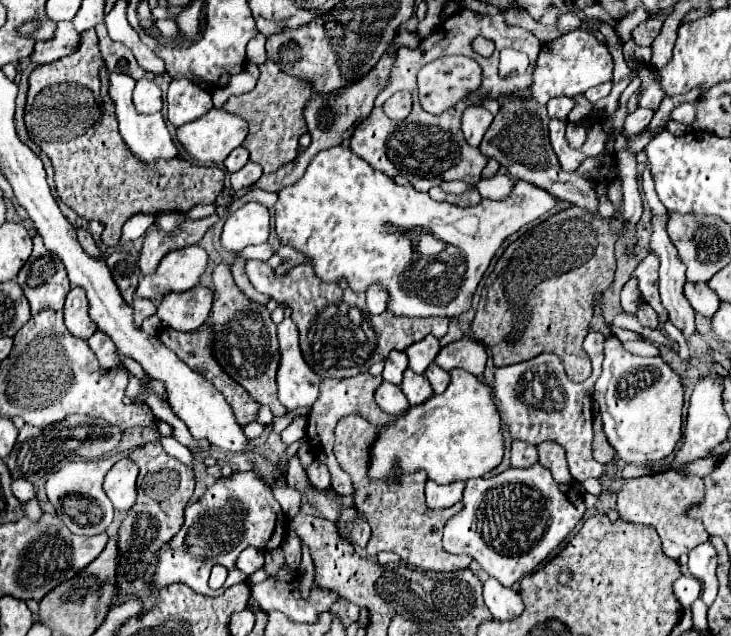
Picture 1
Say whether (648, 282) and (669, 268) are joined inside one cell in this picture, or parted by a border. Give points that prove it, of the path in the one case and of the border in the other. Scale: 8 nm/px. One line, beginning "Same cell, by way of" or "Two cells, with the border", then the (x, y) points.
Two cells, with the border (651, 253), (657, 255), (657, 259), (659, 261), (659, 293), (661, 303), (664, 305), (665, 311), (667, 311), (668, 313), (669, 319)

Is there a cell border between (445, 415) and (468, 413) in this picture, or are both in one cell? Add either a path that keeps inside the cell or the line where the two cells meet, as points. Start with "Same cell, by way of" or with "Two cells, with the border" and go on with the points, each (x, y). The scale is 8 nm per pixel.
Same cell, by way of (456, 417)

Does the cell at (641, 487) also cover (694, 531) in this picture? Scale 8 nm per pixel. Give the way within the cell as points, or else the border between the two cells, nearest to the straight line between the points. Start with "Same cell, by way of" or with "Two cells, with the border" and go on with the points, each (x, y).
Same cell, by way of (662, 513)

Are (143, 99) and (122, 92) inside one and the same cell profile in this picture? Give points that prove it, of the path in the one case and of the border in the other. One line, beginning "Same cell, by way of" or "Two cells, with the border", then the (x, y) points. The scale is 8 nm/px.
Two cells, with the border (135, 81), (132, 100), (134, 106), (136, 107), (136, 110), (138, 112), (141, 112), (142, 114), (153, 114), (161, 111)

